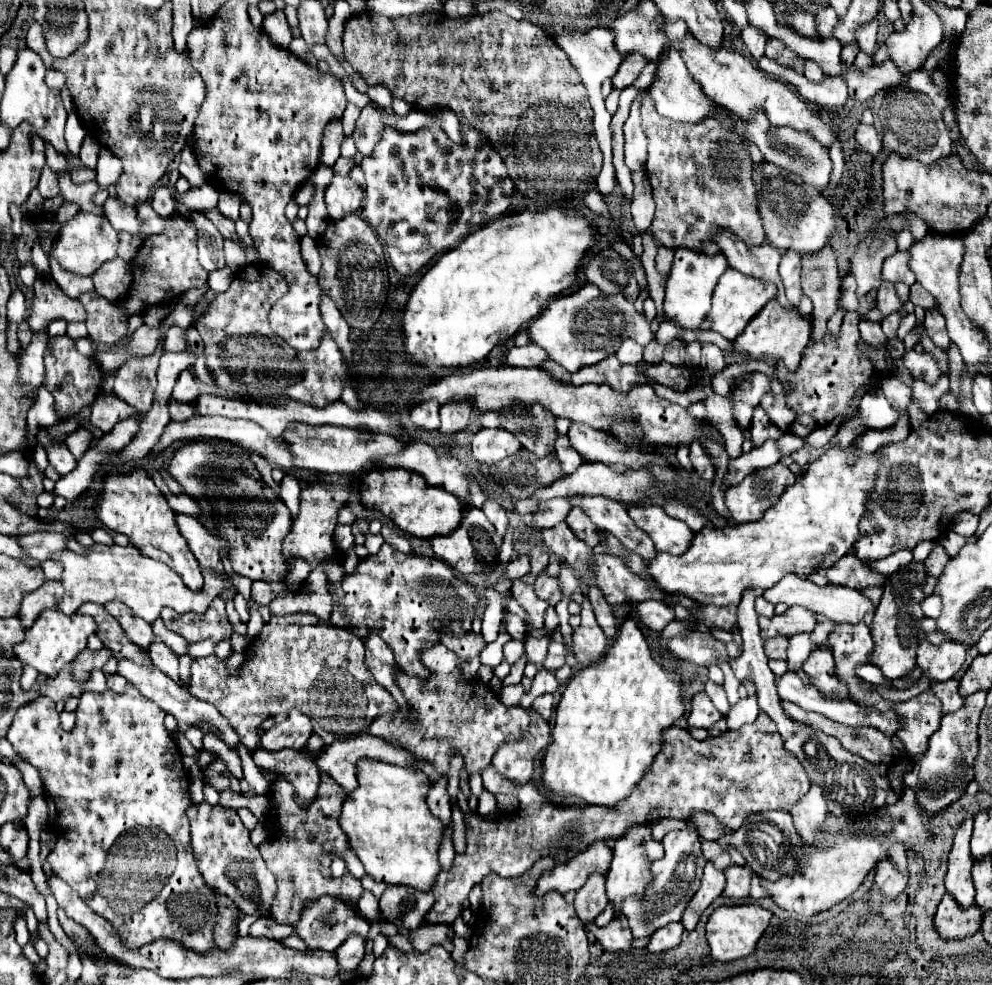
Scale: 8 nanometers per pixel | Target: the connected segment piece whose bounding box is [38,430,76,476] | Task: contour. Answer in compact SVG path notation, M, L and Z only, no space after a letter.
M46 430L38 432L38 442L42 442L46 446L46 454L50 464L64 476L68 472L72 472L76 468L76 458L70 454L70 450L66 448L66 444L52 444L48 438Z

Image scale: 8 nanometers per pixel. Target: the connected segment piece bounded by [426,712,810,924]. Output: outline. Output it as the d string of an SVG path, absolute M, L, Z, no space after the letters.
M760 712L752 724L744 724L738 730L726 730L720 736L708 736L706 740L694 740L678 726L664 730L662 746L652 766L644 772L634 792L614 804L614 808L592 804L562 808L550 802L532 782L514 784L506 776L494 772L492 766L483 770L481 776L484 788L494 795L515 795L518 790L524 790L524 800L520 810L502 816L502 822L484 820L476 812L464 814L468 826L466 852L456 854L448 872L438 874L432 886L436 902L426 914L428 924L452 924L460 916L460 906L470 890L490 872L496 872L502 878L516 878L530 870L530 866L542 856L552 856L556 864L562 864L584 852L592 842L620 838L632 824L652 824L658 818L686 820L694 810L710 812L730 830L738 830L750 812L788 810L810 788L806 770L796 756L784 748L776 724L764 712Z

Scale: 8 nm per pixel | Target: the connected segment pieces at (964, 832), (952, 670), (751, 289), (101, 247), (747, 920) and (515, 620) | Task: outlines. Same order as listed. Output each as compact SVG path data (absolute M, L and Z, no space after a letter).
M968 816L956 836L954 846L950 850L950 862L948 862L948 874L946 874L946 890L956 898L956 902L962 908L968 908L974 904L974 882L972 882L972 854L970 854L970 836L972 836L972 822L974 818Z
M924 640L916 650L916 666L920 666L924 676L928 676L932 682L944 682L954 678L964 660L966 646L956 642L942 642L934 646Z
M728 268L714 288L712 308L706 318L712 322L714 332L720 332L726 340L734 340L738 334L742 334L742 330L754 318L754 314L758 314L758 310L762 310L762 306L766 306L766 302L772 298L776 298L776 284L774 282L750 278L734 268Z
M78 212L72 220L68 220L54 242L54 258L56 262L78 276L92 276L106 260L114 260L118 252L118 236L116 230L110 226L110 222L98 214L92 212Z
M740 904L740 906L720 906L712 912L708 924L706 924L706 938L712 950L712 958L720 962L732 962L738 958L744 958L754 952L756 942L768 928L772 918L772 912L758 904Z
M508 614L506 616L506 628L508 628L508 634L512 636L512 638L516 638L516 640L524 640L524 624L522 624L522 620L518 618L518 616L514 616L514 614Z

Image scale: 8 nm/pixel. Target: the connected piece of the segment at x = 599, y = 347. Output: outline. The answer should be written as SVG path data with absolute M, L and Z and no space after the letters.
M586 284L570 296L560 296L552 300L542 310L542 316L534 318L528 328L530 342L544 348L548 352L548 358L568 372L576 372L582 366L592 366L608 358L620 348L624 338L634 338L640 346L646 346L654 338L654 334L650 332L650 322L646 320L646 316L640 316L634 310L632 302L626 302L620 296L590 298L588 294L592 292L598 290L592 284Z

